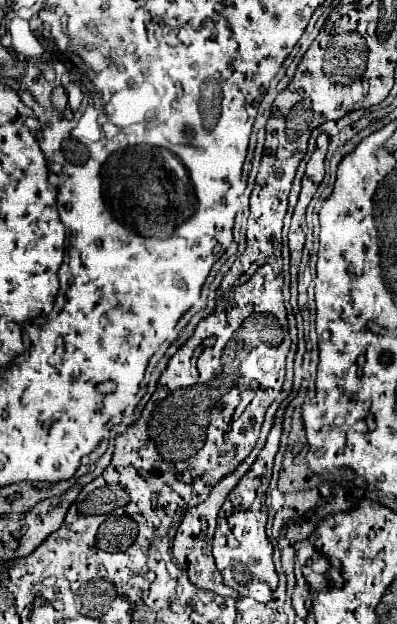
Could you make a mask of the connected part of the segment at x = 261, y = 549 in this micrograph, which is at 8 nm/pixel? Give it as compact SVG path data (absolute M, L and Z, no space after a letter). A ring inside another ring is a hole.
M274 420L272 430L266 438L264 448L260 450L256 462L252 464L252 468L238 480L236 488L230 490L226 502L222 504L220 510L232 510L230 520L226 520L226 526L218 526L216 534L214 534L214 558L217 567L226 586L238 590L240 594L254 598L256 602L268 603L272 600L272 593L276 590L279 582L278 574L272 560L273 545L268 542L266 534L266 488L270 484L272 478L272 462L274 462L274 454L278 450L278 442L280 442L280 432L282 432L282 420ZM270 592L270 594L268 594Z

